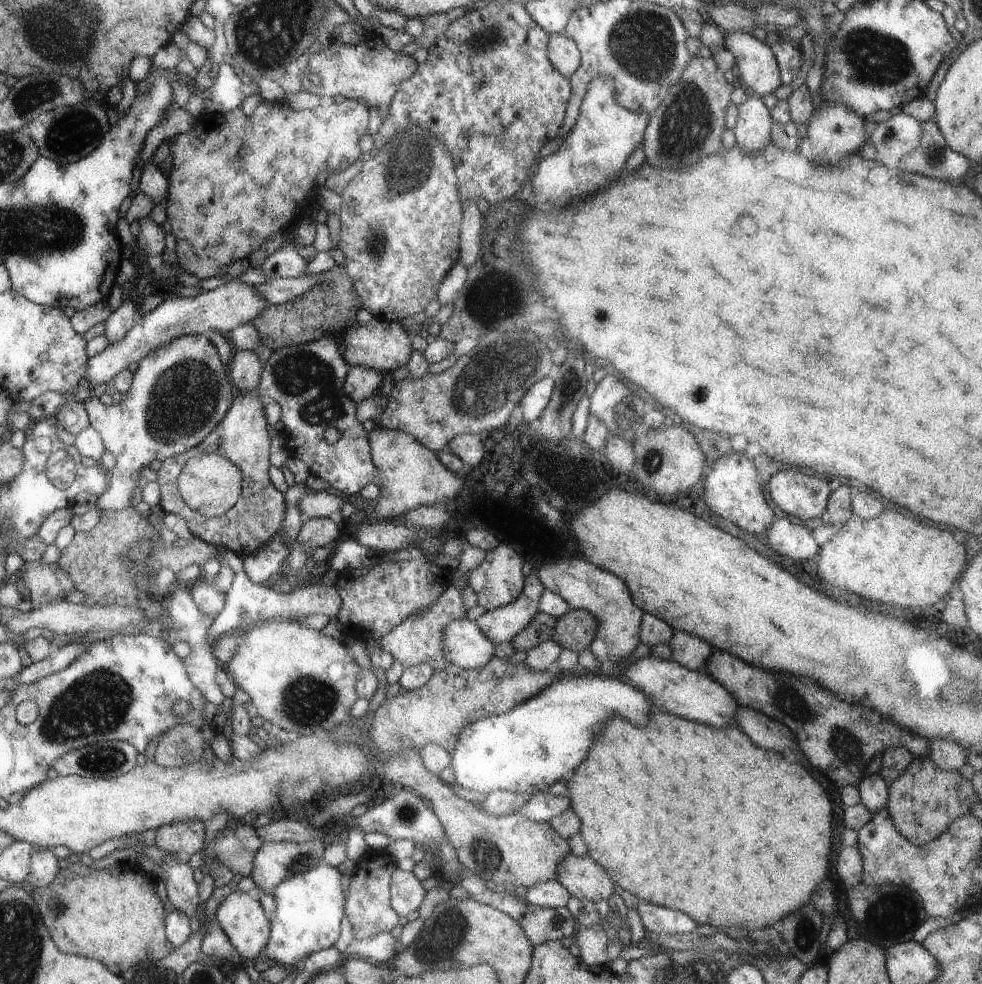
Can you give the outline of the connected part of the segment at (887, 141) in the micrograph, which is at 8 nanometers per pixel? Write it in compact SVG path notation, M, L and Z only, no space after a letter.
M902 112L876 125L869 142L875 148L879 162L887 168L897 166L897 160L919 144L923 132L921 122Z

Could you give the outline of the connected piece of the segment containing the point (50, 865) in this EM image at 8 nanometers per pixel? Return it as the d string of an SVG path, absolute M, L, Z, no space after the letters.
M35 849L29 860L29 875L23 887L28 889L41 888L53 881L60 870L62 862L49 849Z

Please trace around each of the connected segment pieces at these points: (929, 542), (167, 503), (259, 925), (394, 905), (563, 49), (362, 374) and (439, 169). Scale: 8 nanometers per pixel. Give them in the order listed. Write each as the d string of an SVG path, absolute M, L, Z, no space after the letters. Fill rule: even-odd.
M883 510L873 520L859 520L855 516L849 516L849 520L841 524L839 532L821 546L821 558L819 552L815 556L815 572L827 584L853 592L867 600L885 602L899 608L925 608L939 602L947 594L955 576L961 574L963 564L963 546L955 542L949 532L939 532L937 528L931 528L927 524L923 526L923 522L917 522L915 518L905 516L897 510Z
M247 392L245 394L234 393L231 406L215 429L195 447L161 461L161 466L157 470L156 484L159 486L160 492L158 505L161 507L161 511L179 516L179 519L187 524L192 537L199 538L220 549L235 552L241 558L249 556L251 552L255 552L257 548L267 544L277 534L283 518L290 513L289 508L285 505L285 494L275 490L268 476L270 438L267 433L268 425L264 416L264 405L262 398L253 398ZM197 454L219 455L235 464L241 472L242 493L235 504L219 517L207 519L199 512L190 510L178 494L177 476L181 473L185 462Z
M233 890L219 902L213 919L215 928L219 928L223 932L233 951L244 962L253 963L254 959L265 948L267 938L269 938L269 923L266 914L267 912L263 909L263 906L257 900L253 900L247 892Z
M394 865L389 878L390 906L397 917L405 917L419 908L426 891L413 875Z
M552 33L548 36L549 40L546 45L547 60L559 74L571 76L580 64L579 48L575 42L567 36L559 33Z
M350 366L345 380L343 380L343 393L353 403L365 400L369 396L376 395L382 386L385 375L367 366Z
M409 124L405 130L394 132L391 140L387 140L387 143L383 144L383 147L377 150L377 154L373 158L364 157L361 170L343 188L340 194L341 204L338 214L341 228L339 228L336 248L343 254L341 266L351 282L351 290L357 296L360 309L365 310L370 317L383 321L399 321L423 311L429 302L437 298L439 286L445 279L448 273L447 270L453 266L453 262L457 258L457 252L459 252L461 208L455 180L451 158L449 158L445 146L441 144L441 140L437 136L431 136L425 128L419 128L419 124ZM389 184L411 184L411 188L405 188L399 194L389 194Z

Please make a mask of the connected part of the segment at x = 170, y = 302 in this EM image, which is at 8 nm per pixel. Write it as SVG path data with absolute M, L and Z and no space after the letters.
M227 280L225 284L202 291L199 295L189 298L169 298L157 305L154 310L147 312L140 319L135 320L133 326L123 336L122 340L113 342L105 350L88 358L85 370L85 382L93 390L97 386L110 382L111 378L128 368L129 364L137 363L148 352L189 334L204 334L207 331L227 335L229 331L239 325L253 320L261 310L265 310L265 298L261 298L253 286L243 282Z

